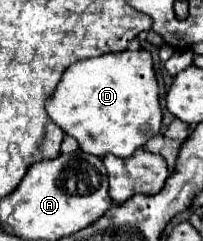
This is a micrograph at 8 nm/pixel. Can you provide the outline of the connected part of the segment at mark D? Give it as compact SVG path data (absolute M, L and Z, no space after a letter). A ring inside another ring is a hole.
M123 50L101 54L97 58L79 60L67 68L55 94L47 100L47 112L57 126L61 126L69 136L73 136L81 150L103 158L105 154L115 154L119 158L129 158L135 150L143 148L145 142L161 132L161 104L159 104L159 84L153 70L153 56L147 50Z

